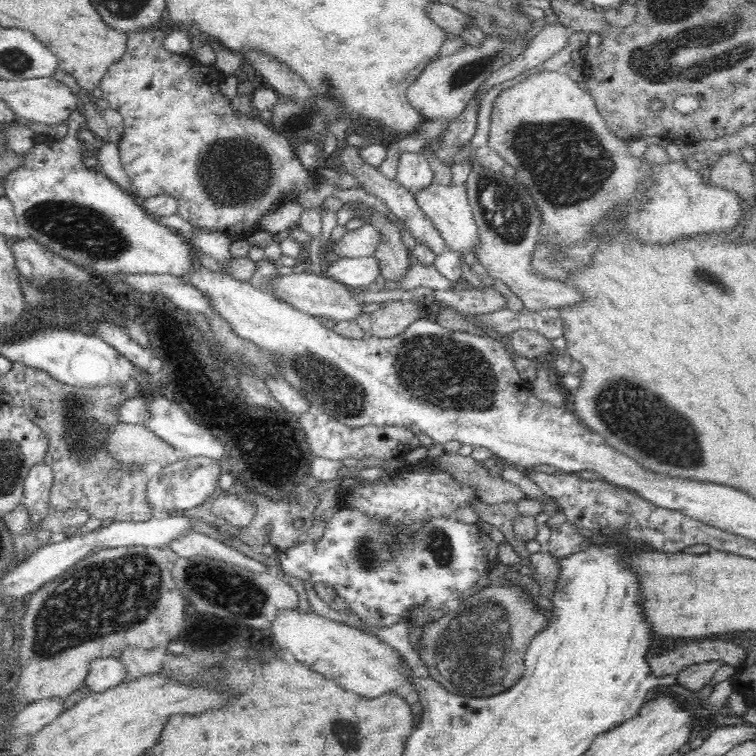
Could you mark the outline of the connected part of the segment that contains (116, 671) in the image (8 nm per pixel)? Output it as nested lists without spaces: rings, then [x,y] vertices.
[[[116,657],[94,660],[90,664],[90,672],[86,676],[83,685],[90,692],[100,692],[107,688],[124,683],[128,676],[128,669],[124,661]]]

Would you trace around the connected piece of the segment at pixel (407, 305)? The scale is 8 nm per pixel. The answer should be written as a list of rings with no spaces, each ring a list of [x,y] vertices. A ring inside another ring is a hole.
[[[422,300],[391,301],[383,307],[370,313],[370,336],[378,339],[392,339],[402,335],[410,324],[420,319],[420,313],[425,309]]]

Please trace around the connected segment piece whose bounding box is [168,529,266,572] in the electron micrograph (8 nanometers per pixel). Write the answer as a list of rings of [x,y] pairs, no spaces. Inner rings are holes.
[[[194,529],[186,531],[183,535],[174,537],[168,547],[178,556],[189,557],[195,554],[224,559],[234,565],[246,567],[252,571],[260,572],[266,570],[266,566],[230,546],[225,545],[206,534],[201,534]]]

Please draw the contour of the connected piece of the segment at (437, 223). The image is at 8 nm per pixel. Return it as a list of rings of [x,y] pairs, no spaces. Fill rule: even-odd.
[[[433,183],[430,188],[426,188],[420,194],[414,194],[416,202],[425,214],[431,219],[434,226],[439,230],[440,236],[448,250],[453,250],[462,254],[475,254],[482,246],[480,239],[480,229],[476,224],[472,207],[468,200],[466,183],[459,185],[440,185]]]

